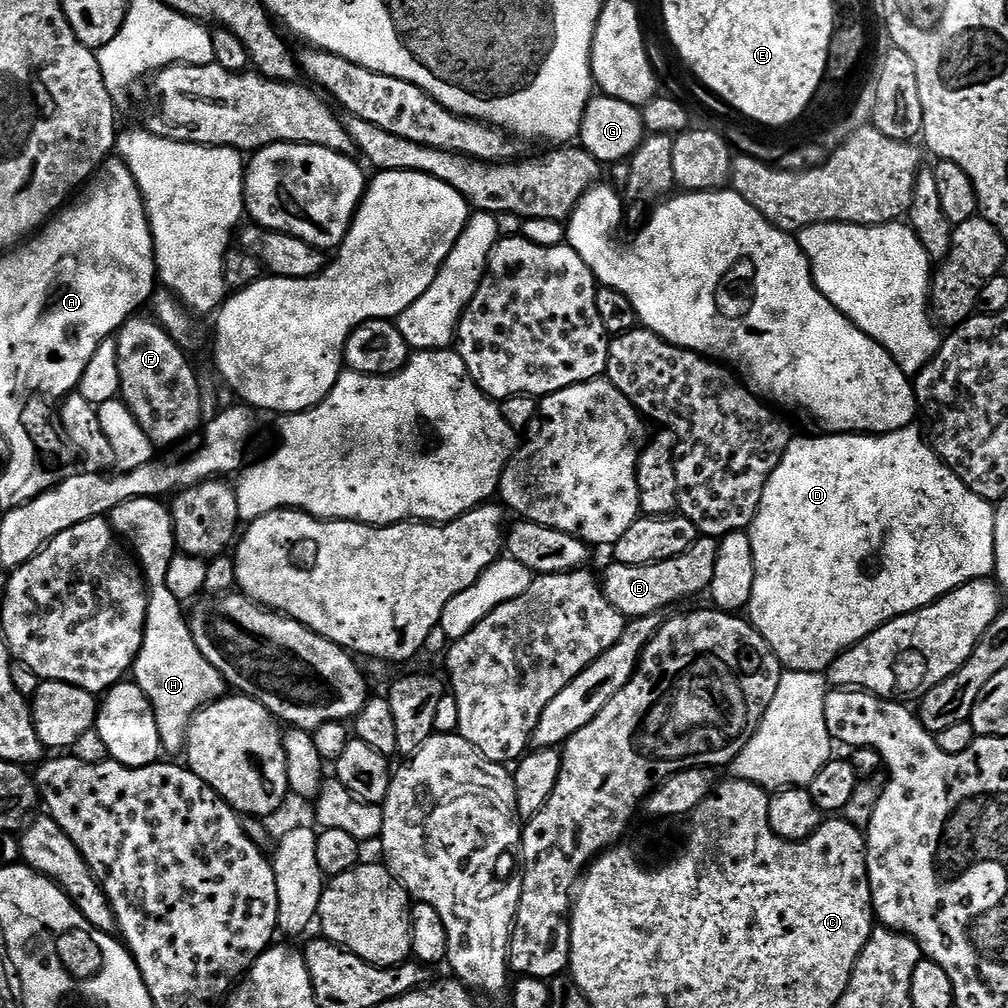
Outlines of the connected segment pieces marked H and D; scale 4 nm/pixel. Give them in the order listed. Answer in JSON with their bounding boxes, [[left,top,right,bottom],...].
[[110,496,226,754],[746,426,996,673]]

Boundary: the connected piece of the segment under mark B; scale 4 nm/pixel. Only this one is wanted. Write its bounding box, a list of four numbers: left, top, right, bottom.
[602,536,718,618]

